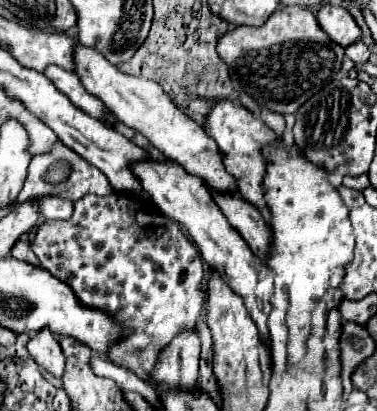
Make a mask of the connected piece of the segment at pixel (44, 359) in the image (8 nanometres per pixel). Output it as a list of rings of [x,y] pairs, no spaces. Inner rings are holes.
[[[42,330],[34,338],[30,338],[28,352],[34,356],[34,360],[46,372],[50,372],[56,378],[62,378],[62,374],[64,374],[64,356],[62,356],[58,340],[48,330]]]

